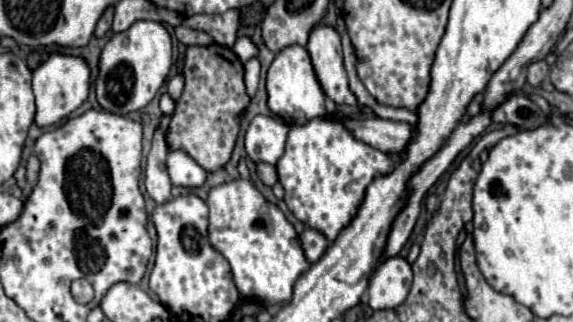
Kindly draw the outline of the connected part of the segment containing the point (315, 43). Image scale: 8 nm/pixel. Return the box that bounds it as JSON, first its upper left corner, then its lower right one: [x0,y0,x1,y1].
[307,26,373,115]

